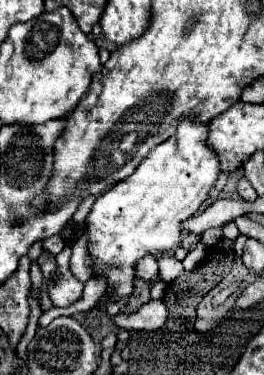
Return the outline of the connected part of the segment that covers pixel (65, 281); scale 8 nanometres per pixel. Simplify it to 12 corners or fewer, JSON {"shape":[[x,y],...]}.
{"shape":[[71,248],[55,256],[57,272],[49,282],[53,306],[69,306],[83,294],[69,270]]}

